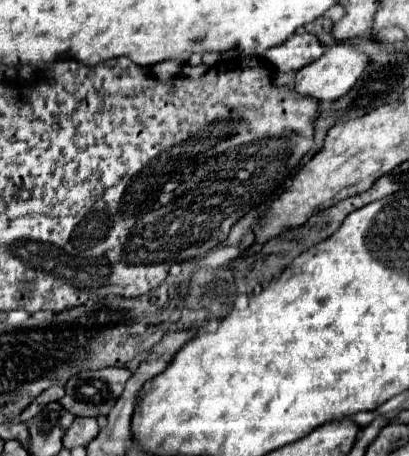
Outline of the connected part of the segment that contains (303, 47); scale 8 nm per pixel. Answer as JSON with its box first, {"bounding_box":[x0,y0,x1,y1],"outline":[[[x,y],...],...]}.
{"bounding_box":[265,33,323,71],"outline":[[[295,33],[287,41],[283,41],[277,47],[271,47],[265,53],[265,59],[277,69],[277,71],[293,71],[301,69],[307,63],[313,63],[323,55],[323,45],[319,39],[311,33]]]}

